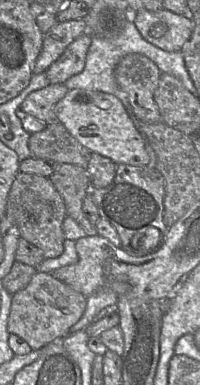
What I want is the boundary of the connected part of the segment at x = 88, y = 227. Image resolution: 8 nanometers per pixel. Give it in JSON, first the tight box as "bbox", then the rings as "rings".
{"bbox":[48,164,98,236],"rings":[[[59,164],[48,178],[64,201],[67,216],[76,221],[87,236],[98,235],[95,225],[82,212],[83,200],[92,188],[86,169],[72,164]]]}

